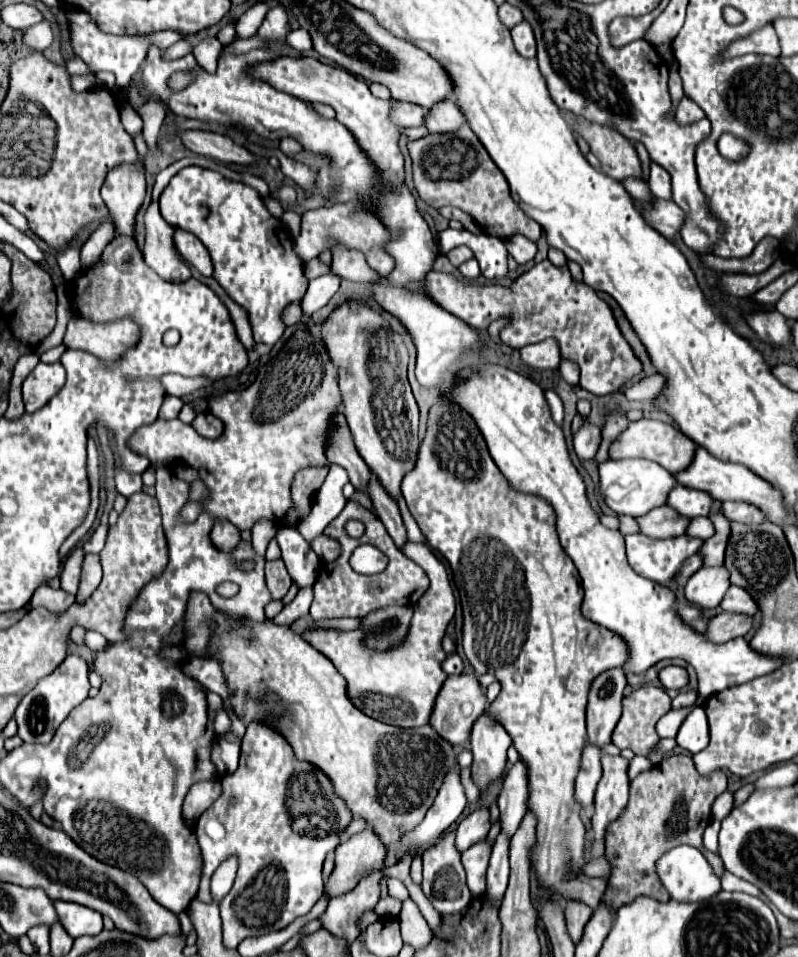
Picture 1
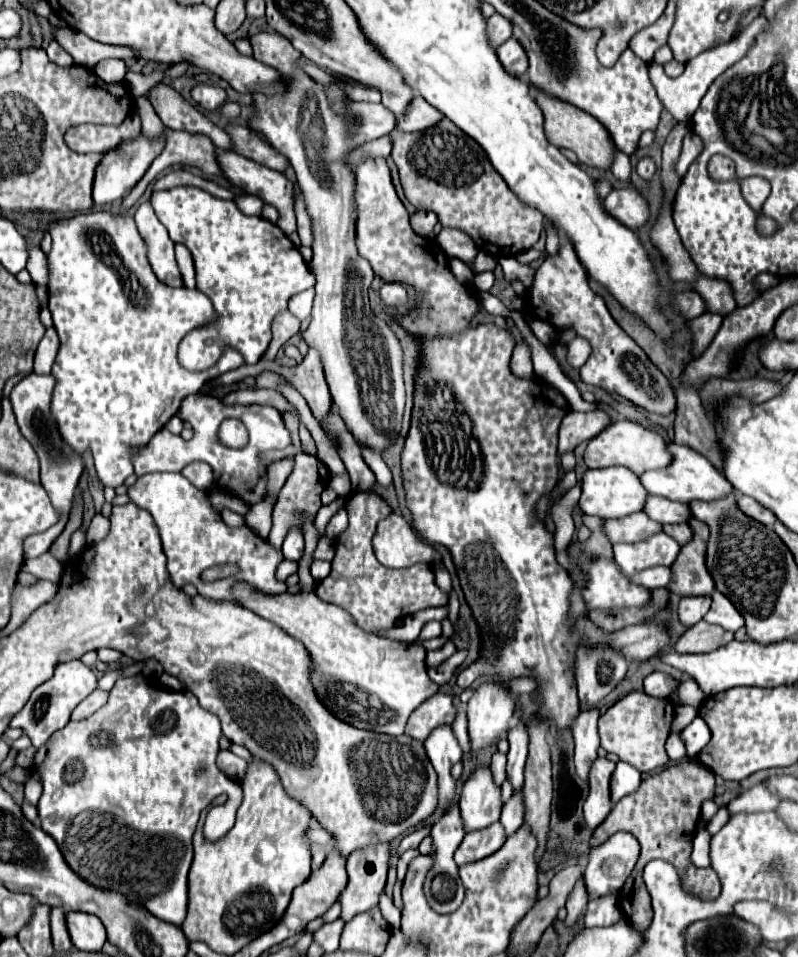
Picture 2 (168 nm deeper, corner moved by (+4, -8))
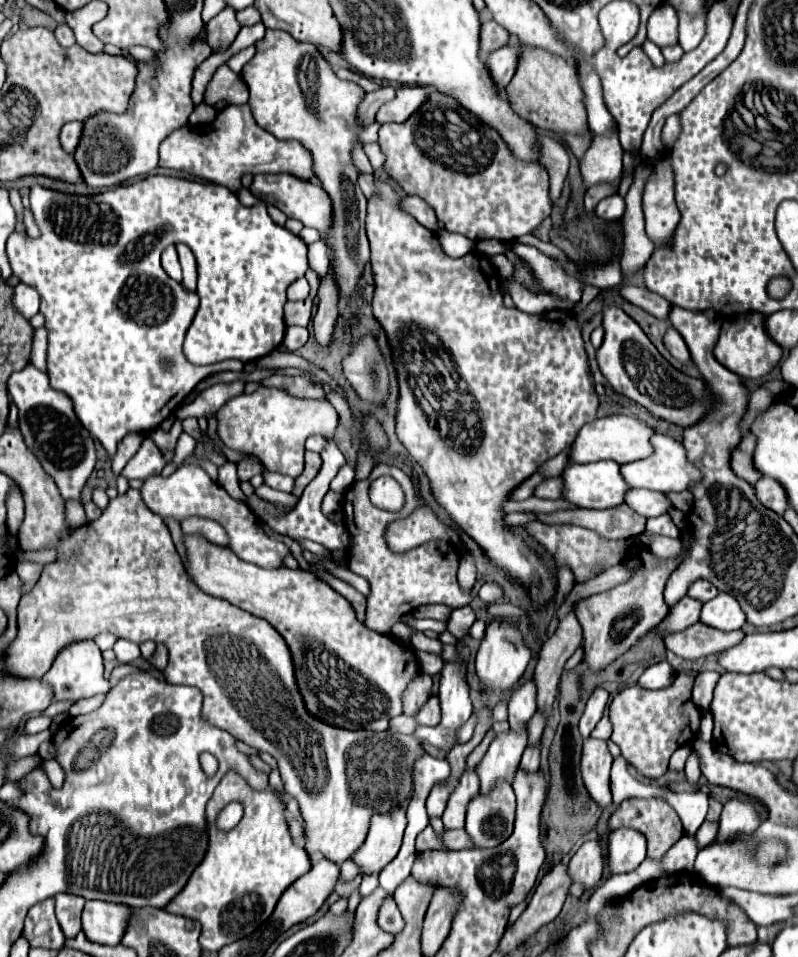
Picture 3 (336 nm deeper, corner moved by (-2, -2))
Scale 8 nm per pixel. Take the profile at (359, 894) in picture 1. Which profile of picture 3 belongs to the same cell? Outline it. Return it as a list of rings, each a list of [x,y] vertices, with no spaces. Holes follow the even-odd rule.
[[[394,807],[384,815],[370,819],[370,829],[364,845],[354,853],[354,861],[362,873],[378,873],[388,861],[392,861],[402,845],[406,829],[406,807]]]

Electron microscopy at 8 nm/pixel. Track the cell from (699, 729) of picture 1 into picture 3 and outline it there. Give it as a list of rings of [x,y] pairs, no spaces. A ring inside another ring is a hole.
[[[704,713],[702,725],[700,725],[700,731],[698,731],[698,737],[704,739],[704,741],[712,741],[712,715],[710,713]]]

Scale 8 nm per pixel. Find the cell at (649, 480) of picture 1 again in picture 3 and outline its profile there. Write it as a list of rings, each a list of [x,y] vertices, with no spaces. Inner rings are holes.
[[[596,461],[586,465],[568,465],[560,473],[564,483],[562,499],[586,509],[610,509],[624,503],[628,485],[620,477],[620,465]]]

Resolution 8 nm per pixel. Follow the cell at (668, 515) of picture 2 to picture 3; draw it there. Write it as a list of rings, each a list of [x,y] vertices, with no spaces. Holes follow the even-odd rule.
[[[628,489],[628,493],[624,495],[624,503],[642,517],[658,517],[660,513],[666,513],[672,505],[664,497],[664,493],[648,489]]]

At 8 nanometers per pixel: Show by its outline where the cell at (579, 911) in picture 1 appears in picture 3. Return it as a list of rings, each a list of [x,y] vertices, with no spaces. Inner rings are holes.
[[[586,841],[582,847],[574,853],[570,859],[570,877],[574,881],[580,881],[586,885],[586,889],[592,889],[604,871],[604,853],[600,847],[600,841]]]

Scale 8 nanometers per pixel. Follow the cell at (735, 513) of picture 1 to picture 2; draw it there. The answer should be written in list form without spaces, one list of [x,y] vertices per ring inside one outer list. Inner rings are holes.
[[[738,495],[738,497],[736,497],[736,507],[738,507],[744,515],[748,515],[748,517],[754,519],[754,521],[764,523],[766,527],[774,527],[774,523],[776,523],[776,515],[774,515],[772,511],[768,511],[766,507],[762,507],[758,501],[754,501],[754,499],[748,497],[748,495]]]

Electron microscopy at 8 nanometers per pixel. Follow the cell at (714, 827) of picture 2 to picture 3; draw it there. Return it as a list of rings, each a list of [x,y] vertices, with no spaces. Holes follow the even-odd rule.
[[[704,821],[704,823],[700,825],[700,829],[696,831],[696,835],[694,835],[698,849],[704,849],[706,845],[710,845],[712,839],[714,839],[714,835],[716,835],[716,823]]]

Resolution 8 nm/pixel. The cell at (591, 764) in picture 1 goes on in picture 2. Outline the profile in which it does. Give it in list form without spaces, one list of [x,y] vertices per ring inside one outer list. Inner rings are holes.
[[[582,711],[572,727],[574,743],[576,743],[574,765],[576,765],[576,775],[582,781],[588,781],[590,767],[598,757],[598,749],[600,749],[600,737],[596,731],[598,717],[600,717],[598,711]]]

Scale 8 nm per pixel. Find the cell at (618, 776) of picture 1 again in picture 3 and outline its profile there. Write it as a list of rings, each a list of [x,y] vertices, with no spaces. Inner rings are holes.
[[[592,737],[584,739],[580,771],[588,793],[600,807],[606,807],[612,803],[610,767],[612,767],[612,755],[608,751],[606,741],[592,739]]]

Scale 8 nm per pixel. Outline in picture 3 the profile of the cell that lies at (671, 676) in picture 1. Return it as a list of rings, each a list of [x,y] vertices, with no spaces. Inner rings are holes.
[[[668,661],[650,665],[638,679],[638,687],[642,689],[664,689],[672,685],[674,681],[674,669],[670,667]]]

